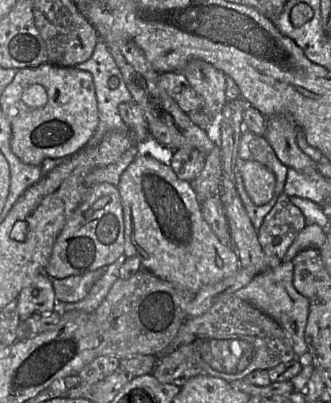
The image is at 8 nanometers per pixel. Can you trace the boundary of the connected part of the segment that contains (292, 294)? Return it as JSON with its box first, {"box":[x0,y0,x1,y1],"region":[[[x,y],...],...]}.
{"box":[234,260,310,357],"region":[[[284,260],[278,267],[269,268],[267,271],[256,275],[248,285],[235,291],[234,296],[253,305],[279,323],[291,338],[295,355],[300,357],[308,351],[304,332],[310,301],[295,289],[293,279],[293,263]]]}

